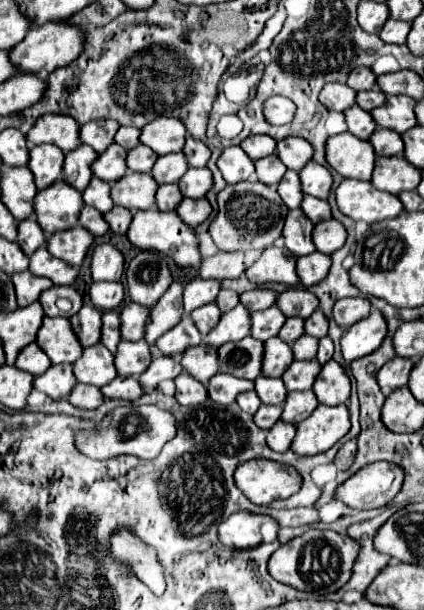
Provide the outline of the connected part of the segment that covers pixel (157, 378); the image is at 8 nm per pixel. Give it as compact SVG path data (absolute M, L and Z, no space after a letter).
M157 355L153 359L153 363L149 365L149 369L139 377L139 381L141 381L143 387L155 389L163 379L175 379L181 371L183 371L183 367L181 367L181 363L177 359Z

